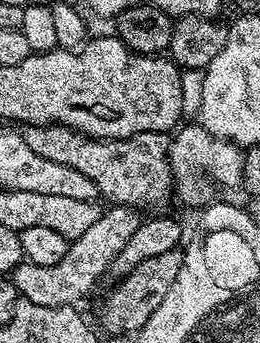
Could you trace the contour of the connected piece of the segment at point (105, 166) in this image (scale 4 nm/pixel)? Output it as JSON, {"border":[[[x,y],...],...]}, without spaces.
{"border":[[[27,126],[21,130],[21,135],[39,156],[43,156],[43,160],[67,164],[67,168],[83,172],[83,176],[89,177],[91,184],[95,184],[98,195],[102,199],[106,198],[106,203],[142,208],[141,206],[161,206],[169,197],[174,197],[173,169],[169,163],[170,139],[165,134],[143,132],[130,138],[88,138],[86,134],[68,130],[66,126]]]}

